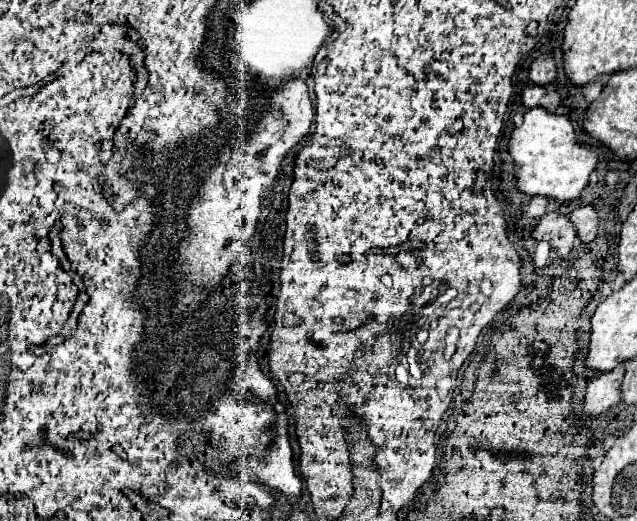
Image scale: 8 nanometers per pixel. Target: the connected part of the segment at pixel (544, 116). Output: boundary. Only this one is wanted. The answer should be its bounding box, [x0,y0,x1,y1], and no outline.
[507,107,597,203]

